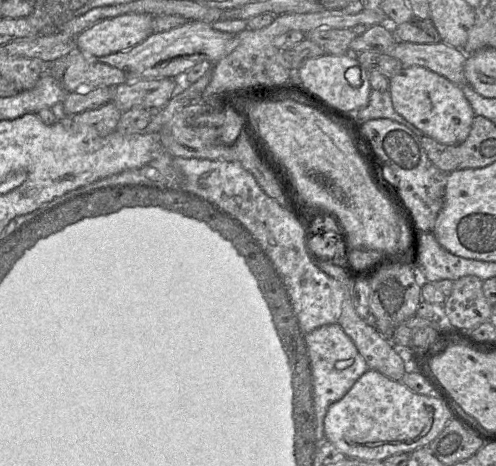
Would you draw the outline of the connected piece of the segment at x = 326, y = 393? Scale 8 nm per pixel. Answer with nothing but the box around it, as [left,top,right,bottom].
[306,323,369,449]

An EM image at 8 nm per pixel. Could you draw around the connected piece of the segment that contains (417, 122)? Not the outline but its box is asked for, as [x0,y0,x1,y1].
[388,66,475,145]

